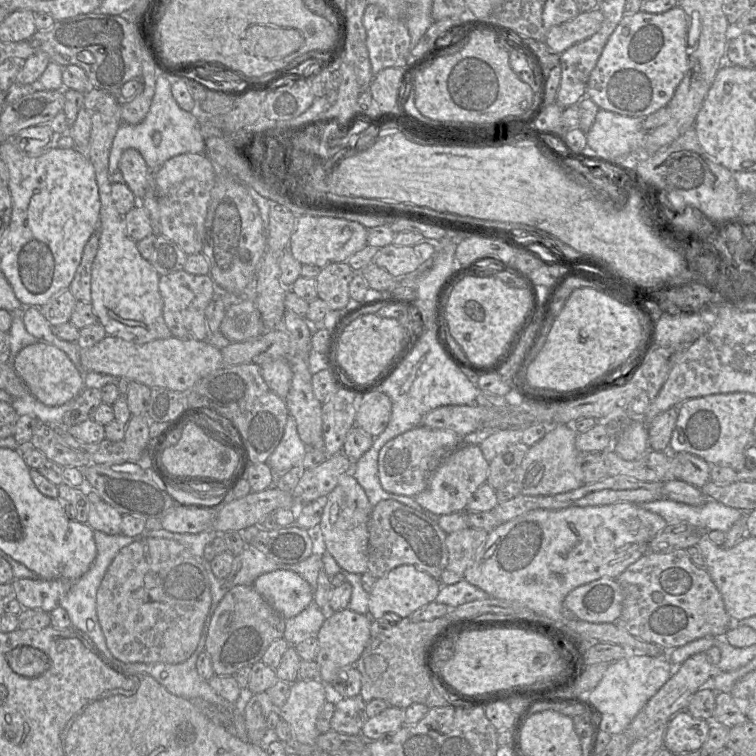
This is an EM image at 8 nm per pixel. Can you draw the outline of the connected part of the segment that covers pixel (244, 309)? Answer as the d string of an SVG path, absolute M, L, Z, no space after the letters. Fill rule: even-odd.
M252 298L227 307L220 325L220 332L230 342L241 342L256 338L266 329L260 312Z

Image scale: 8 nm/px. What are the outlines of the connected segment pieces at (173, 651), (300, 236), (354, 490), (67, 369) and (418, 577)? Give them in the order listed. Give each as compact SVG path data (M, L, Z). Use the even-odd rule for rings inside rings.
M146 538L122 548L113 559L97 591L97 616L106 645L117 660L179 664L196 650L211 600L206 570L188 548L172 539Z
M302 215L297 218L288 249L302 265L323 268L331 263L346 262L367 245L368 229L356 221L334 217Z
M350 472L340 478L326 497L320 521L324 546L338 565L349 573L362 575L368 571L368 521L372 508L364 489Z
M42 341L20 350L13 360L13 367L30 393L48 406L59 406L72 401L86 388L81 374L69 357L56 346Z
M413 565L398 566L386 575L376 579L369 594L369 617L371 620L398 623L402 619L408 618L416 610L434 602L441 587L439 579L418 570Z

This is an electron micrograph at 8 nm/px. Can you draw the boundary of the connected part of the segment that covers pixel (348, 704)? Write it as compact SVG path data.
M360 695L344 697L335 705L331 729L340 733L359 735L366 720L366 702Z

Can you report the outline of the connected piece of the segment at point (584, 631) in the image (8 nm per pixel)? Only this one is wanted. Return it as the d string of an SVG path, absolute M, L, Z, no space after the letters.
M616 503L601 506L572 506L559 510L536 509L518 516L489 532L487 540L464 573L464 580L480 588L490 597L519 602L552 624L575 633L583 646L612 643L629 649L631 653L665 656L667 650L632 636L617 623L590 623L570 620L561 613L563 601L573 589L602 577L617 578L629 565L648 552L650 541L665 527L666 521L638 504Z

